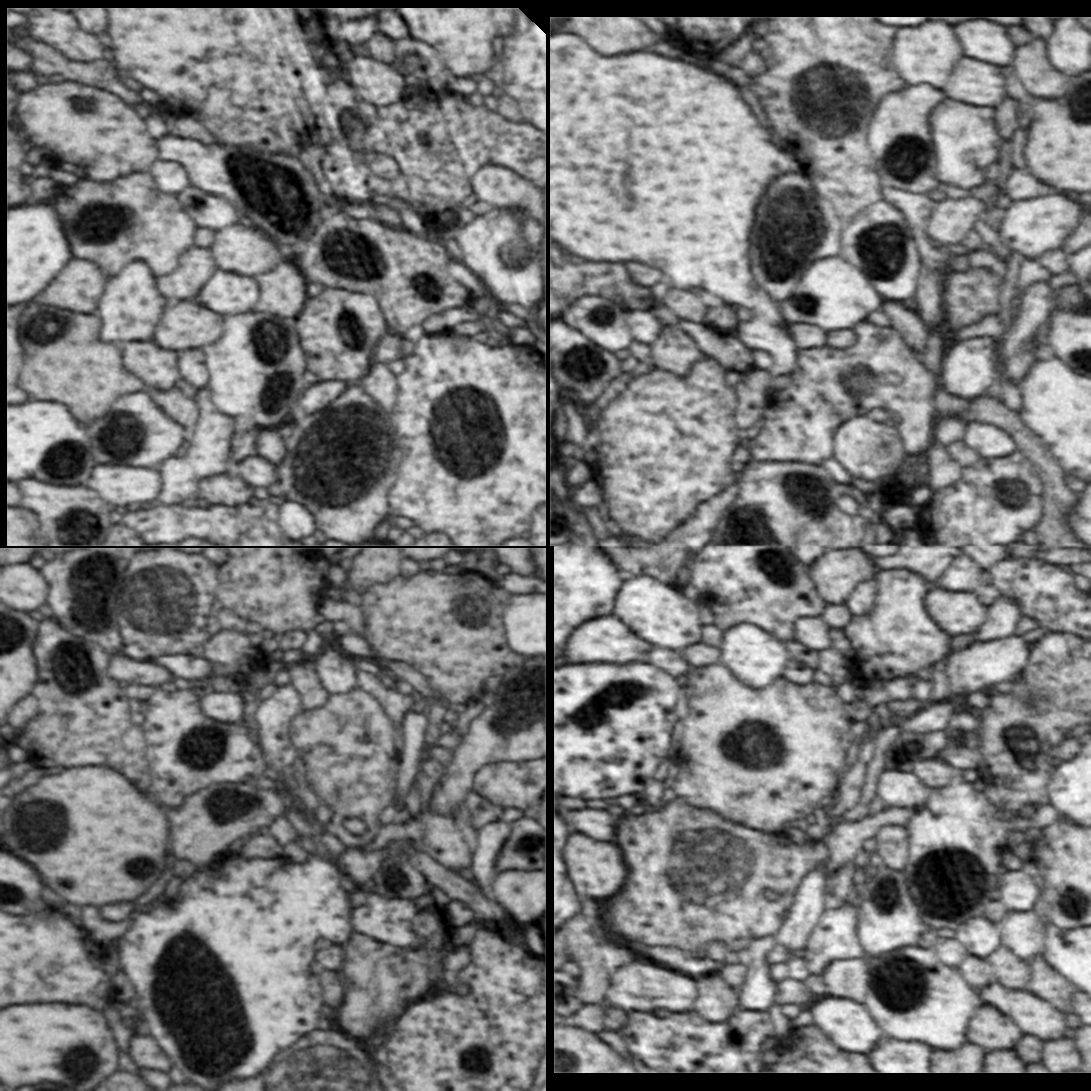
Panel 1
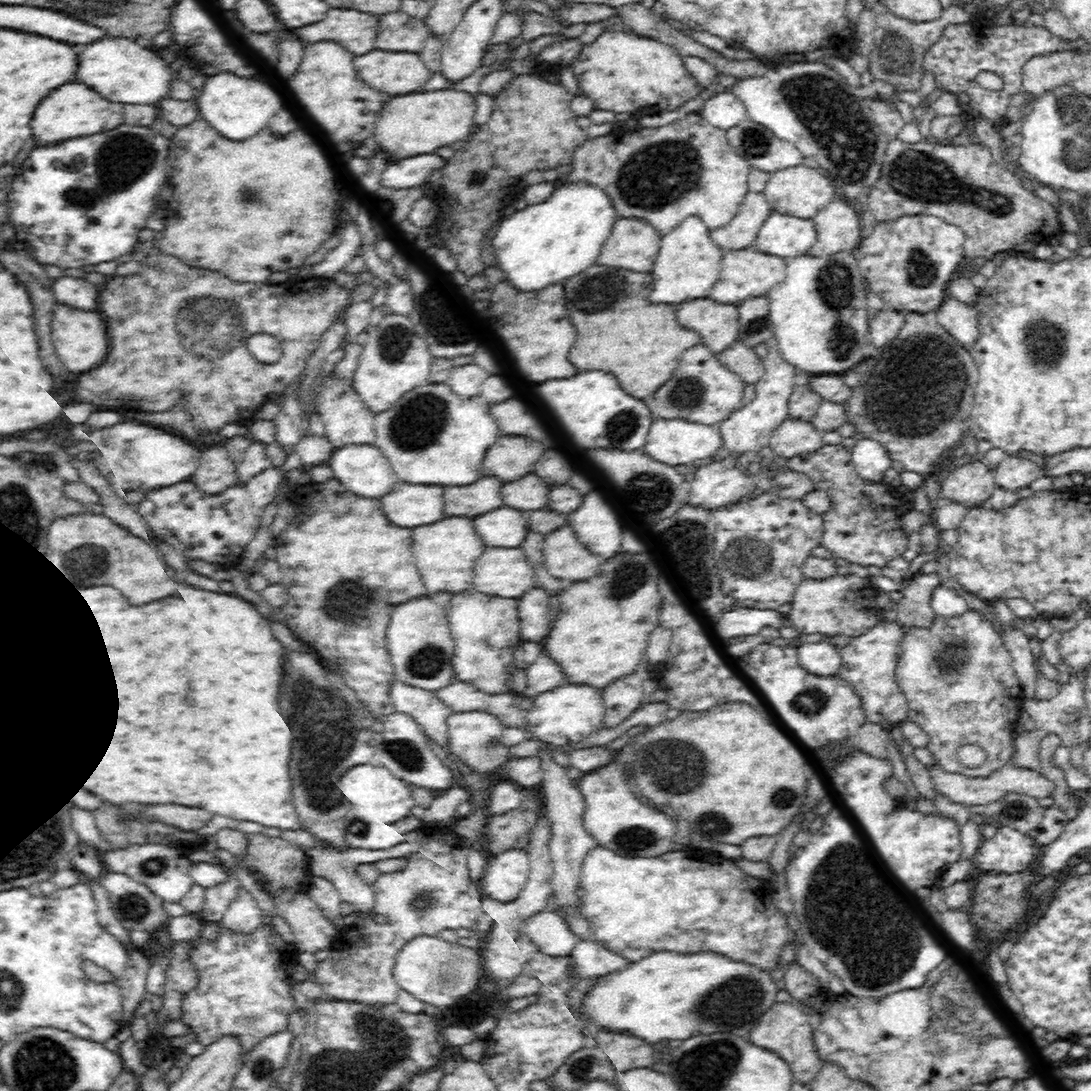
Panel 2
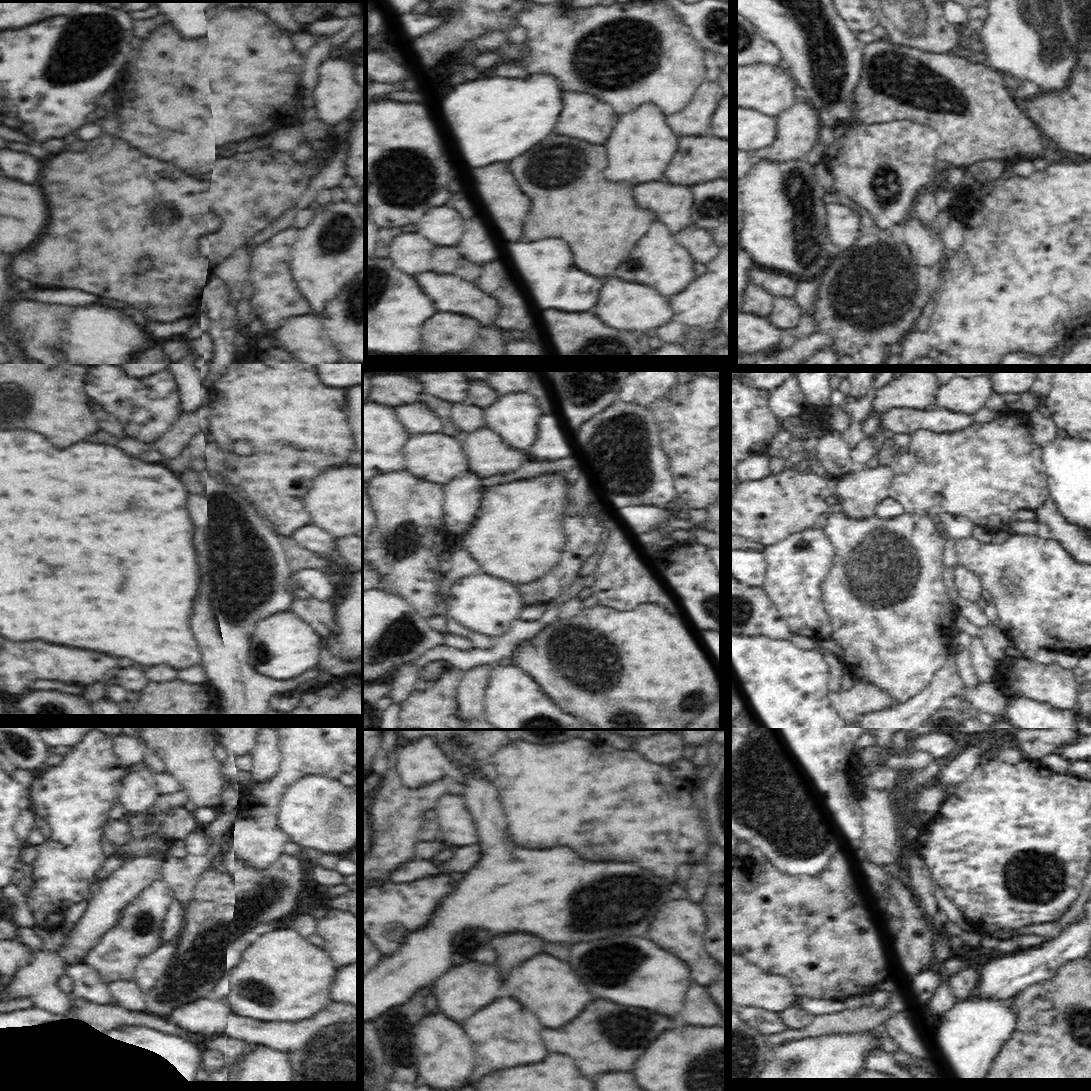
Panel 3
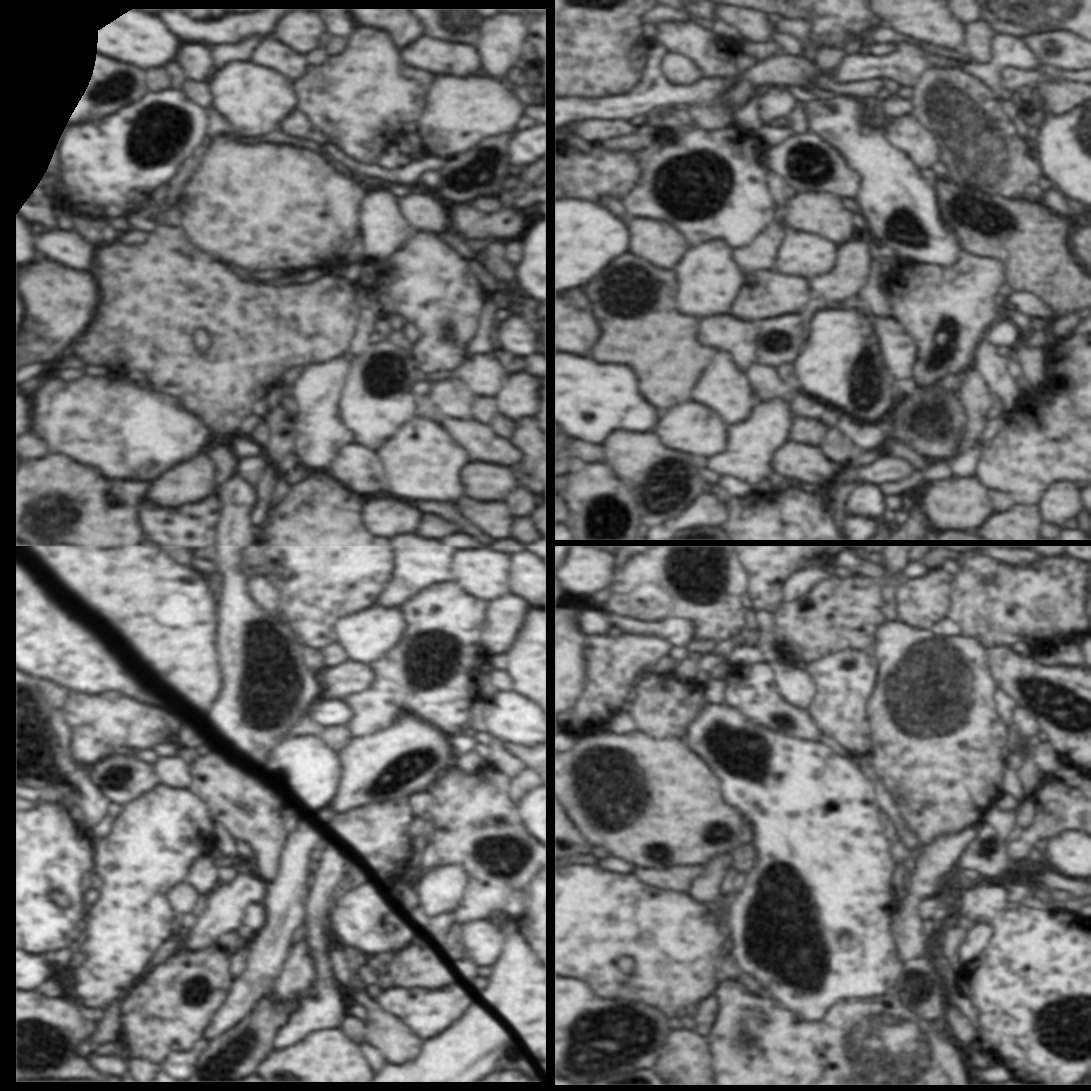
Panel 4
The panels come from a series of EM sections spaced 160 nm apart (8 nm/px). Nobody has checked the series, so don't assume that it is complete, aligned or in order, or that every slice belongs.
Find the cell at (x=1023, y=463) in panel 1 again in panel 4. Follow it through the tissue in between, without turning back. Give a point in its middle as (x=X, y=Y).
(x=426, y=1014)

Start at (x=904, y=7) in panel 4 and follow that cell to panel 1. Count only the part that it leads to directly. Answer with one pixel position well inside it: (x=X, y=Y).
(x=383, y=85)

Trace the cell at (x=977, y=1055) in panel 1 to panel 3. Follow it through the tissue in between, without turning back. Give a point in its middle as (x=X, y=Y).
(x=389, y=391)

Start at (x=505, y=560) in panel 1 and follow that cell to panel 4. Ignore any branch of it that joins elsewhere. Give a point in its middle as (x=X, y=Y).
(x=1062, y=501)

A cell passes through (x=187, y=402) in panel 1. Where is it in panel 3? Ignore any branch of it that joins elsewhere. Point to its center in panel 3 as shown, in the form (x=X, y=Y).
(x=699, y=241)

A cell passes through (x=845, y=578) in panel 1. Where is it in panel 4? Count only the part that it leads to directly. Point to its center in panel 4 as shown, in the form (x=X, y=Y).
(x=300, y=30)

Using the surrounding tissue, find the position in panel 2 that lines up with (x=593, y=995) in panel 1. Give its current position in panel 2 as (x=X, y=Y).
(x=110, y=486)

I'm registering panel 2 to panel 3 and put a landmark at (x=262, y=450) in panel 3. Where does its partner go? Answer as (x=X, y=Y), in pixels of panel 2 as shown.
(x=331, y=602)

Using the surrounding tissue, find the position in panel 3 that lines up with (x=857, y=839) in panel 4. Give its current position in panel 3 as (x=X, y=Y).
(x=812, y=725)

